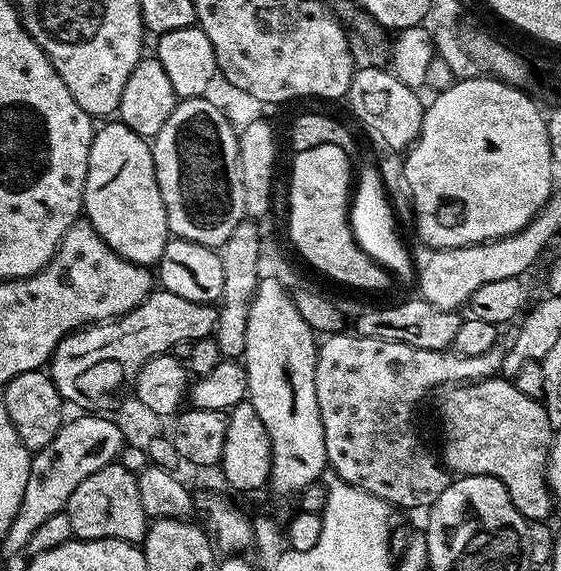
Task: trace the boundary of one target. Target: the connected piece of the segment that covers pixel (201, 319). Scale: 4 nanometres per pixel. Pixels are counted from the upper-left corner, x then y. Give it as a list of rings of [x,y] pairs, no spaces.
[[[163,289],[153,290],[151,295],[145,297],[142,302],[134,309],[130,309],[130,313],[120,316],[118,319],[109,319],[107,323],[94,323],[91,327],[81,327],[78,331],[71,331],[69,335],[60,342],[54,349],[52,358],[50,360],[50,374],[54,385],[58,389],[60,398],[64,400],[65,404],[71,405],[72,403],[84,413],[112,413],[112,410],[120,403],[120,398],[124,395],[124,387],[131,388],[133,386],[136,374],[138,374],[142,368],[156,355],[167,355],[171,352],[172,347],[178,344],[178,341],[186,341],[187,339],[207,339],[215,332],[216,321],[218,318],[218,311],[211,303],[195,303],[194,301],[186,301],[186,297],[178,297],[178,293],[170,293]]]

